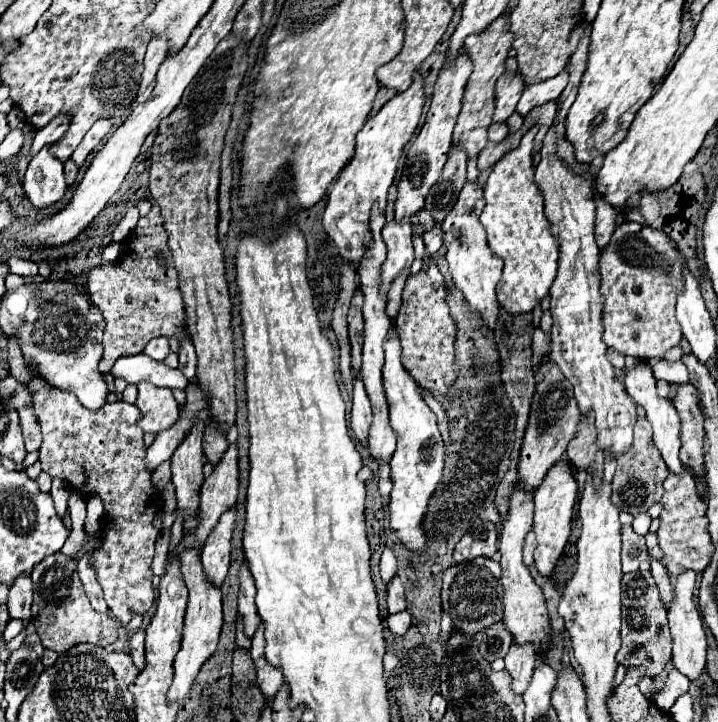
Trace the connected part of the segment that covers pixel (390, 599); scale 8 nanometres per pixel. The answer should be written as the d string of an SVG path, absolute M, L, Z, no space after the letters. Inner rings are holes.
M395 576L387 586L387 604L389 604L389 614L397 614L405 610L405 592L399 576Z

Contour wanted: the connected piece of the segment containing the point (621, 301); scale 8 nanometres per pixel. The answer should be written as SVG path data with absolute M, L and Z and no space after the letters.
M637 222L619 224L615 228L613 240L605 248L605 252L601 252L599 272L601 272L601 294L605 296L603 338L609 348L647 362L651 358L663 358L667 350L679 346L683 332L675 318L675 304L677 294L683 290L683 262L677 246L665 232L659 232L651 226L643 226Z

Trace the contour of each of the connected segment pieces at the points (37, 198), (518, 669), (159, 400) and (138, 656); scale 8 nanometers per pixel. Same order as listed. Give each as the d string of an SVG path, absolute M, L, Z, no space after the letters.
M49 146L31 158L23 188L29 202L39 210L57 204L65 196L67 184L63 178L63 162L49 156Z
M513 644L509 654L505 656L505 670L511 674L511 690L515 694L523 694L531 682L535 670L535 652L533 648Z
M139 382L137 388L139 398L135 404L143 414L143 418L139 420L143 432L159 434L177 422L179 404L175 402L173 392L169 388L159 388L149 382Z
M137 630L137 634L129 640L129 646L131 646L131 658L133 658L133 664L143 670L145 666L145 646L143 646L143 634L145 630Z

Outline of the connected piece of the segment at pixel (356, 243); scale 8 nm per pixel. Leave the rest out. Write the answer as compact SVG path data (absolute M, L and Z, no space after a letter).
M417 70L413 76L413 84L405 92L397 92L373 118L367 120L363 130L357 134L357 152L351 164L341 172L327 194L327 208L323 212L323 230L327 236L337 244L341 250L343 260L359 264L367 242L371 240L369 234L369 212L373 202L379 202L379 208L385 210L387 204L387 190L395 178L399 156L403 154L405 144L411 140L415 126L419 124L423 110L423 76Z

